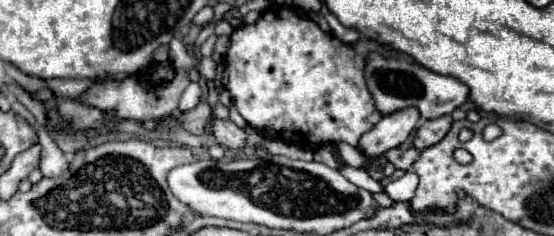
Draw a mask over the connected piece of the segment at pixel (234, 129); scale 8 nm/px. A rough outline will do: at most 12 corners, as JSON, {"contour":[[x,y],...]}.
{"contour":[[216,119],[212,133],[222,147],[242,151],[246,131],[232,121]]}

